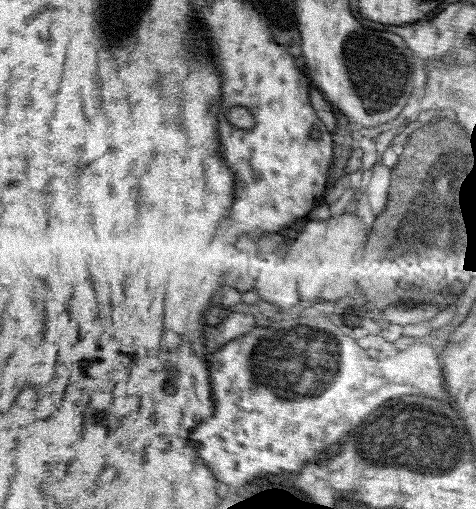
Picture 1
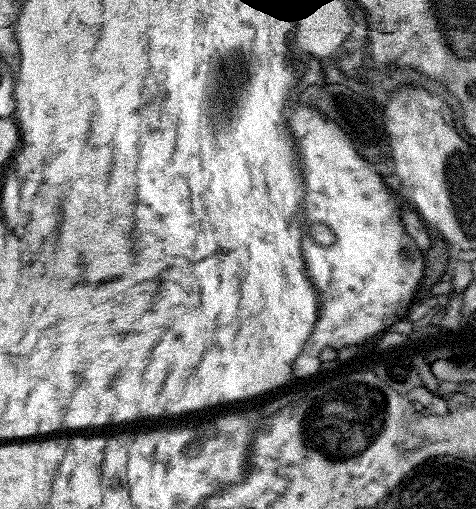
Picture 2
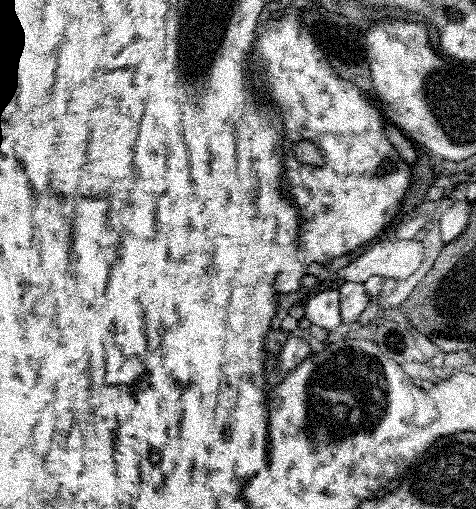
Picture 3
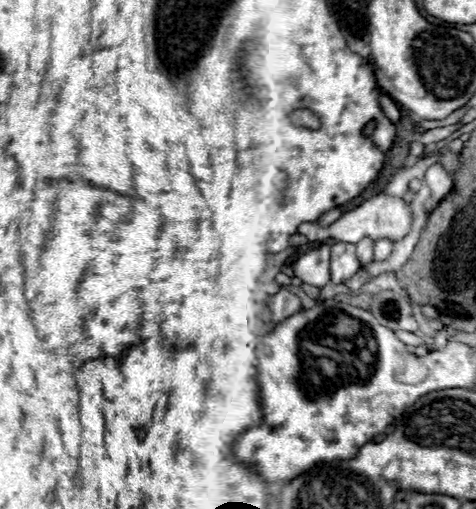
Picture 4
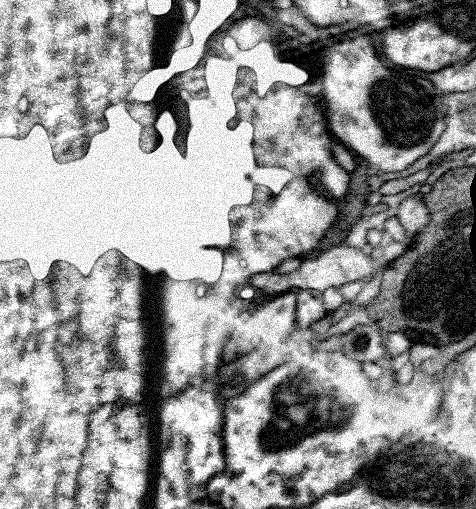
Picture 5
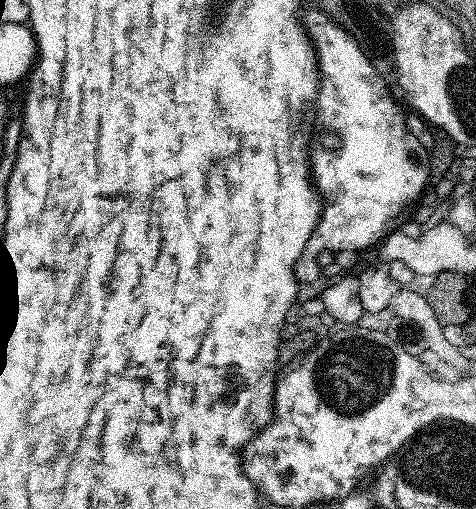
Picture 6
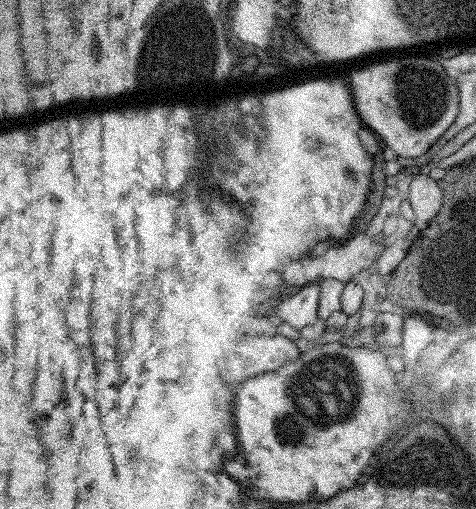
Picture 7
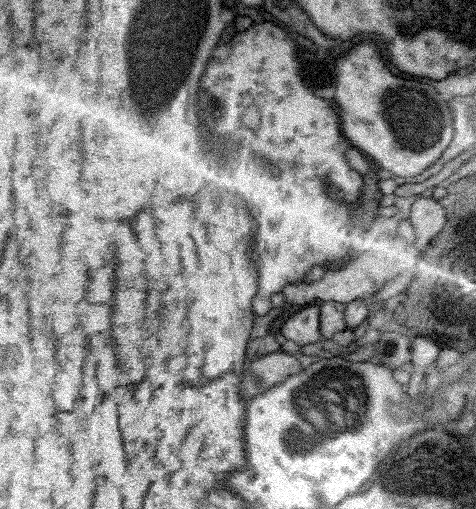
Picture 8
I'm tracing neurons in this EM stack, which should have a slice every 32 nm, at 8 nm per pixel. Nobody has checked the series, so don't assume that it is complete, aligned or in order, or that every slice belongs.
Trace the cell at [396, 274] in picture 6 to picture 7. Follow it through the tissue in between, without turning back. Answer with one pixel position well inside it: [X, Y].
[353, 299]

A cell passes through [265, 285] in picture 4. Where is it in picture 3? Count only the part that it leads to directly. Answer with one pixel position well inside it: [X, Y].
[273, 343]

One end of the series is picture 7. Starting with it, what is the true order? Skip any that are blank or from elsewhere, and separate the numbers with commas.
7, 8, 5, 4, 3, 1, 2, 6

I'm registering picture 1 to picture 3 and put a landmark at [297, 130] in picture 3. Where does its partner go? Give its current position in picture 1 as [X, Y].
[232, 96]

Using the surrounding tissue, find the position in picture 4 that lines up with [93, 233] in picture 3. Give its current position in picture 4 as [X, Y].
[79, 216]

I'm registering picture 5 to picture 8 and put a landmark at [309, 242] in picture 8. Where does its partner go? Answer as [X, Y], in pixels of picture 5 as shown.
[280, 236]

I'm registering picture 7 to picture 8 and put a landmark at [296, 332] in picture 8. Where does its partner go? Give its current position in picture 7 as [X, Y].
[294, 314]

